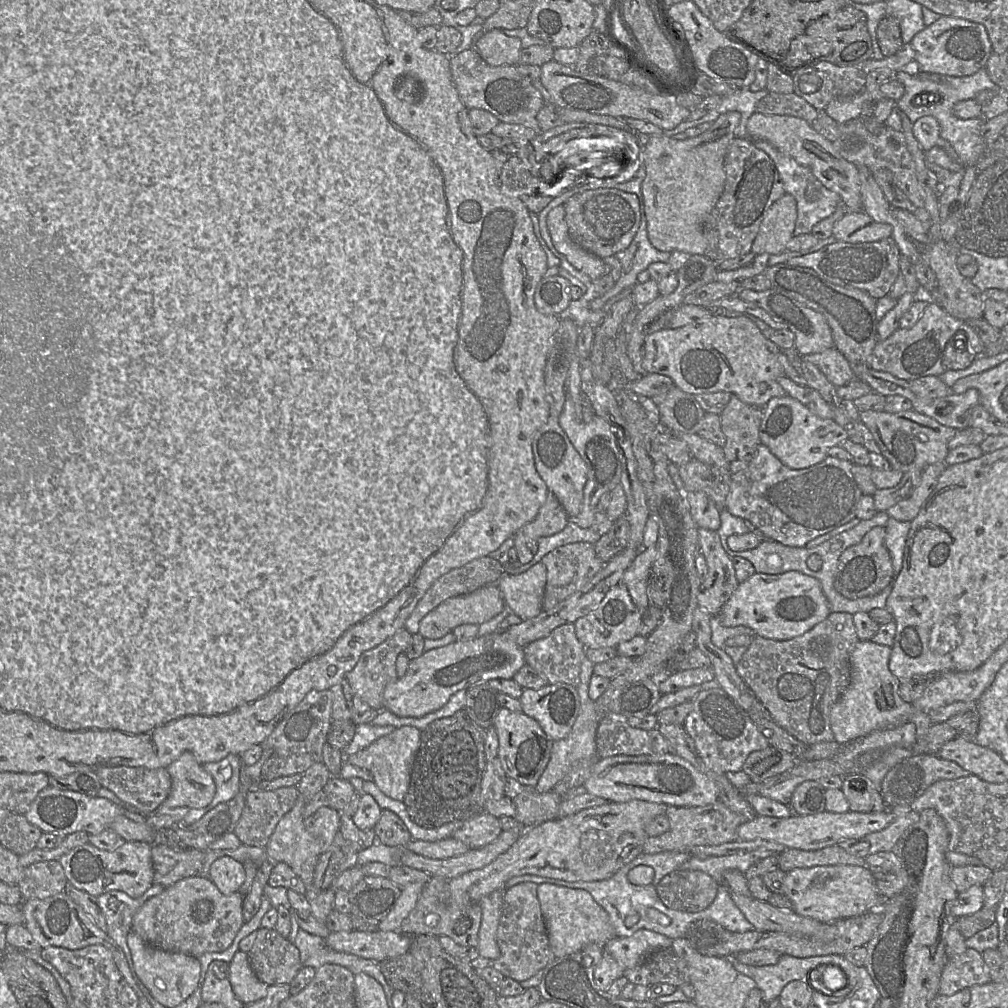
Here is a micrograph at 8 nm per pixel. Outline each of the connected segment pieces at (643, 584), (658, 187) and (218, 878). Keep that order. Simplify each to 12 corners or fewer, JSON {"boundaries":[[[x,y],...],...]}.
{"boundaries":[[[657,545],[642,548],[621,580],[642,614]],[[741,114],[643,140],[650,243],[704,255]],[[230,856],[213,861],[209,877],[225,895],[245,881],[244,865]]]}

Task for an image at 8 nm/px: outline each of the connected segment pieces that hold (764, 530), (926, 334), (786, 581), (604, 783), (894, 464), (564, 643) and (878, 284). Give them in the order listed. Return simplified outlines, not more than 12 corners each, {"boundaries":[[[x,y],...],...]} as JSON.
{"boundaries":[[[760,444],[724,508],[805,547],[856,518],[851,461],[792,469]],[[930,302],[912,328],[877,342],[870,368],[907,381],[940,376],[959,332],[986,347],[967,322]],[[801,572],[754,573],[717,616],[789,640],[830,613]],[[674,753],[598,758],[607,802],[701,807],[716,785]],[[913,409],[860,421],[891,468],[944,462],[956,429]],[[563,624],[523,649],[549,684],[579,684],[586,648]],[[890,236],[836,241],[786,263],[878,300],[900,274]]]}

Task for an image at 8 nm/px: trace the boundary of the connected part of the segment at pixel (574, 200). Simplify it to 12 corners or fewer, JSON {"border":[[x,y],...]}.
{"border":[[586,190],[563,206],[571,239],[601,259],[627,249],[637,195]]}

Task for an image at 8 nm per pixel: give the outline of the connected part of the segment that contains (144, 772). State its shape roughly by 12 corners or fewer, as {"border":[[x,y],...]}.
{"border":[[110,766],[104,788],[144,816],[171,790],[166,768]]}

